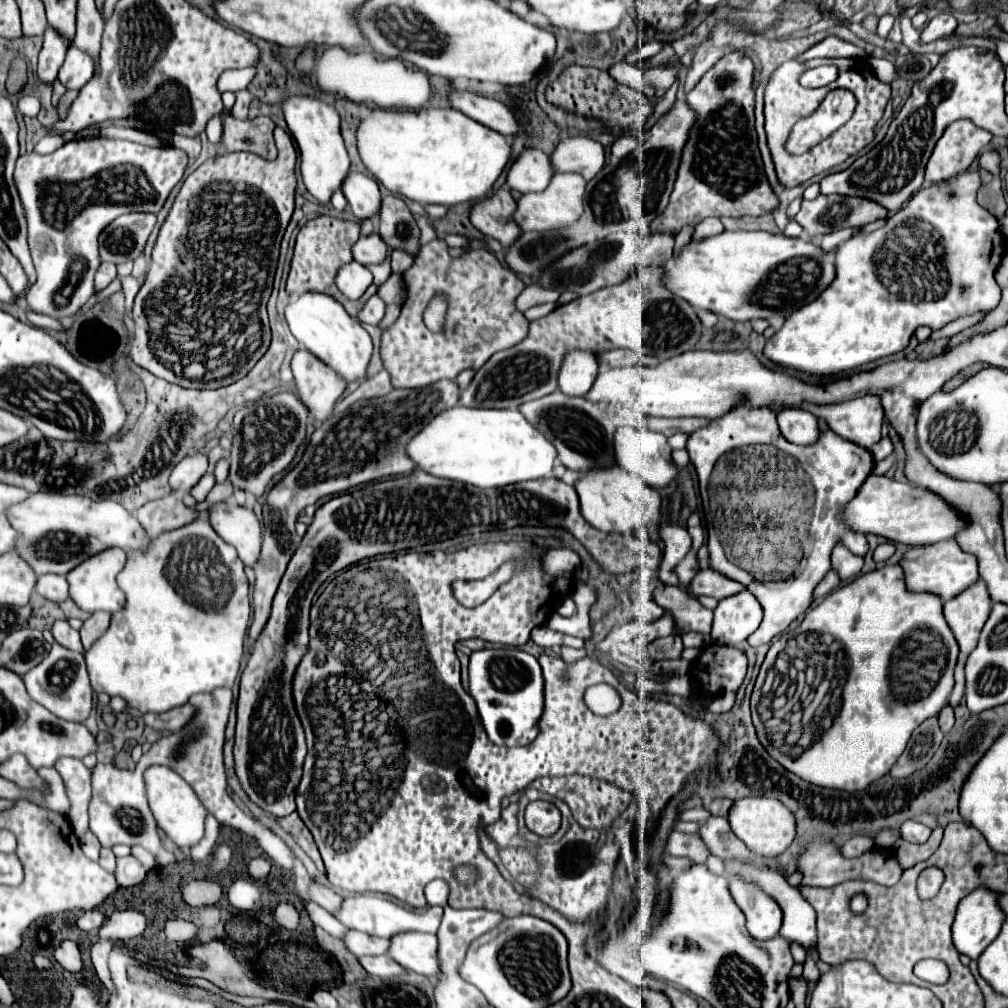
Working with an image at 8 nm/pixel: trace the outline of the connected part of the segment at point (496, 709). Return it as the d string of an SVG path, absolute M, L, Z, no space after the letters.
M481 649L473 651L469 657L469 691L477 703L483 727L491 743L499 747L517 747L531 743L539 733L539 719L545 709L543 697L543 675L537 659L521 649Z

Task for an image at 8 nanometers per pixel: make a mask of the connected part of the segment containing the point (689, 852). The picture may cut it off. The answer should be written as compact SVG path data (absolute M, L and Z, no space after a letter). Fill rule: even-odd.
M673 831L667 841L667 853L673 857L689 857L695 863L705 863L709 857L709 847L703 843L699 833L679 833Z

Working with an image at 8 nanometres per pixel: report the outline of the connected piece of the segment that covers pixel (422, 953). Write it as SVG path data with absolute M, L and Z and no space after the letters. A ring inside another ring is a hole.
M401 933L391 939L389 955L409 973L433 977L433 985L440 976L437 933Z

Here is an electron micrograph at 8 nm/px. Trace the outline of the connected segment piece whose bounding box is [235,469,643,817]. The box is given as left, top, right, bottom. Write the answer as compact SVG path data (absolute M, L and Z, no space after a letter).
M413 471L407 477L387 479L387 481L375 481L361 489L353 489L351 493L339 495L325 505L321 505L313 517L313 523L309 525L299 549L289 561L289 567L281 579L281 585L273 599L271 617L265 623L261 635L257 637L249 663L241 677L241 689L239 689L239 701L237 701L237 735L235 735L235 771L237 777L249 795L249 799L261 807L263 811L283 817L295 811L295 791L301 779L301 767L303 759L307 755L305 745L305 731L301 725L301 719L295 709L293 699L293 677L301 663L301 657L309 651L309 609L315 591L319 585L333 573L375 555L385 553L397 553L407 551L419 545L445 541L457 535L469 535L469 533L483 533L491 529L507 529L507 527L559 527L567 529L575 539L583 543L583 547L591 553L591 557L603 567L609 575L623 575L635 571L643 563L643 547L641 541L635 537L623 537L623 535L601 535L601 531L593 531L589 523L585 523L583 515L579 513L579 497L573 485L565 485L563 481L551 477L551 479L537 479L537 481L525 481L515 483L509 487L497 487L497 489L477 489L473 485L463 485L457 481L433 477L425 471Z

